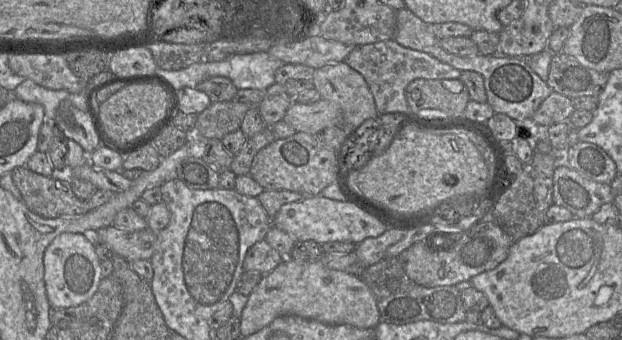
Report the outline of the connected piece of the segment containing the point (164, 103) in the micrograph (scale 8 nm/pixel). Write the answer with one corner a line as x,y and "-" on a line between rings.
131,84
103,100
97,110
106,134
117,143
135,140
150,132
170,112
173,98
160,84

